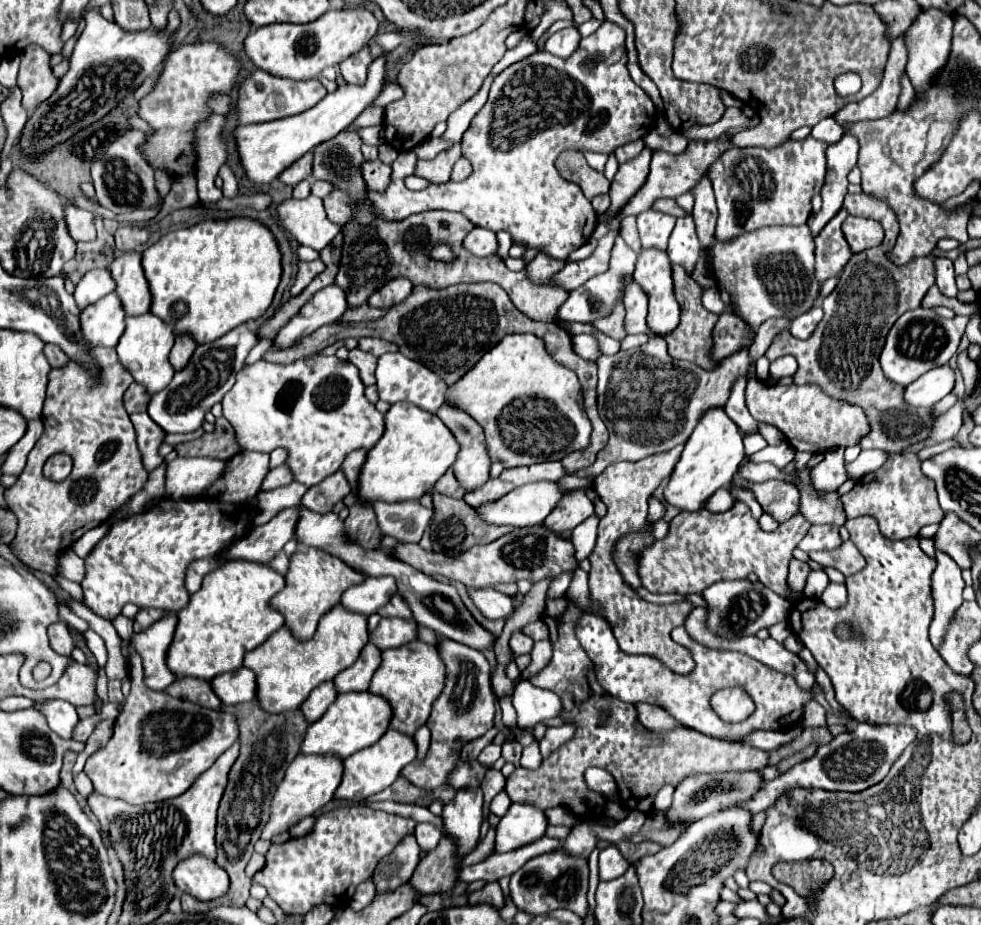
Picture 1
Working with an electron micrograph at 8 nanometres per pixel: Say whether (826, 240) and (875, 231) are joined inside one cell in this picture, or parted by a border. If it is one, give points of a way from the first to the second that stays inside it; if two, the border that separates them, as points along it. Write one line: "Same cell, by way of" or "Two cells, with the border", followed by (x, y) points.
Two cells, with the border (850, 214), (842, 224), (842, 232), (852, 253)

